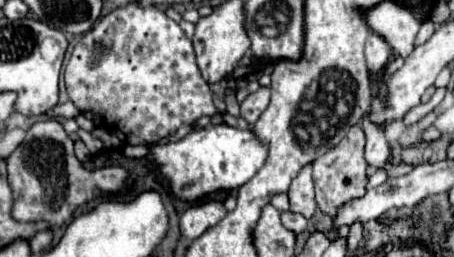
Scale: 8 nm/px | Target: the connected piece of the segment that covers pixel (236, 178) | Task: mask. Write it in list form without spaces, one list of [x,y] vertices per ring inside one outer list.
[[[210,125],[190,131],[180,141],[152,145],[148,159],[168,179],[172,193],[182,201],[198,201],[216,191],[230,191],[248,183],[264,165],[268,147],[264,147],[250,129],[242,131],[230,125]]]

